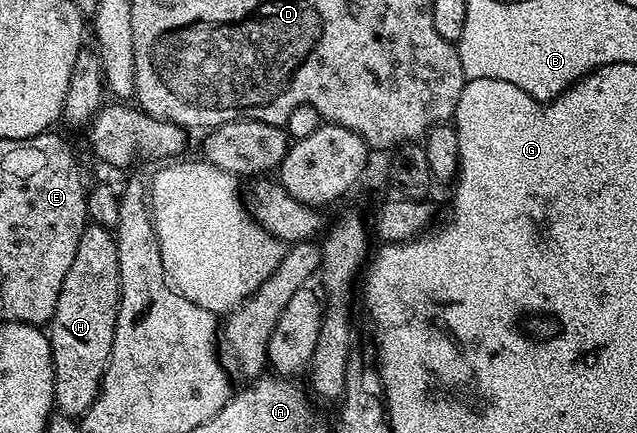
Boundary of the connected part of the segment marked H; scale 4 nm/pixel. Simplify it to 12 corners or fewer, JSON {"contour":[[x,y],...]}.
{"contour":[[87,225],[48,323],[54,405],[98,398],[118,315],[118,242]]}

